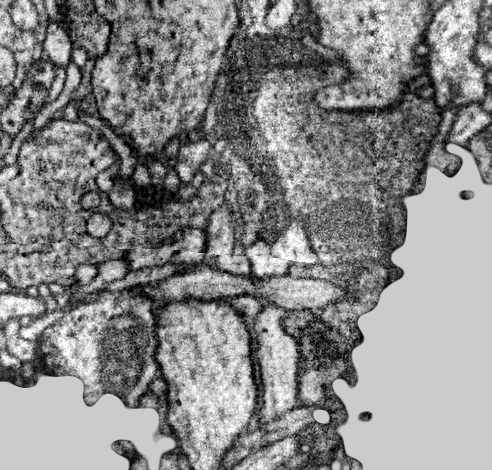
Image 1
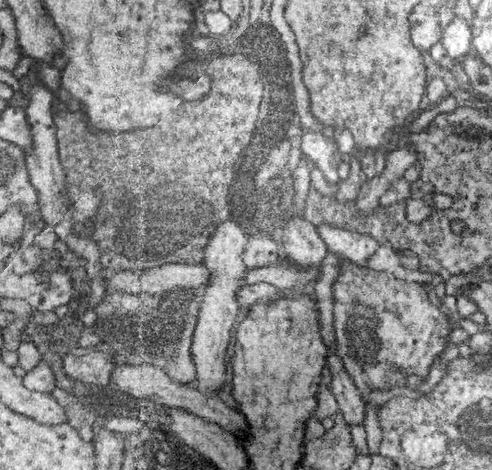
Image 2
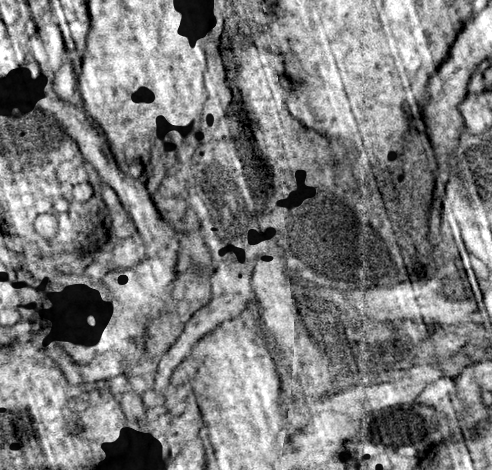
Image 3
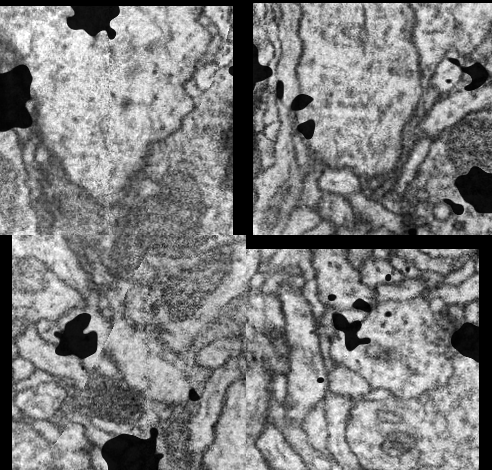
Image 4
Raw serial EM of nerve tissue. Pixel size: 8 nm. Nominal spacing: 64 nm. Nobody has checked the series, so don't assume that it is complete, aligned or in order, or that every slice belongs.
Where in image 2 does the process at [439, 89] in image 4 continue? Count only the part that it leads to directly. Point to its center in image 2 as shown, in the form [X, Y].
[457, 40]

